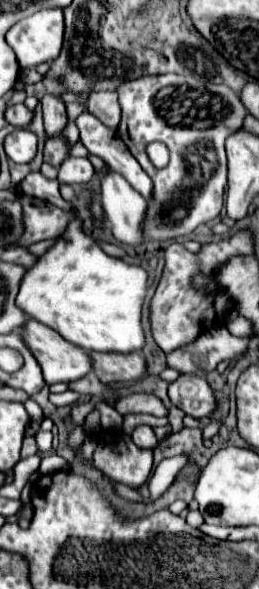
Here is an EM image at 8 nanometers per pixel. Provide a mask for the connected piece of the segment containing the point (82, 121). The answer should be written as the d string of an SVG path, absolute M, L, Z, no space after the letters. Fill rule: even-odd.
M84 113L76 119L76 125L80 129L80 139L88 147L92 155L102 157L110 167L114 167L120 175L126 177L126 181L142 193L148 201L152 197L152 181L142 171L138 161L130 155L126 145L122 145L118 133L114 129L108 129L104 123L100 123L92 113Z

